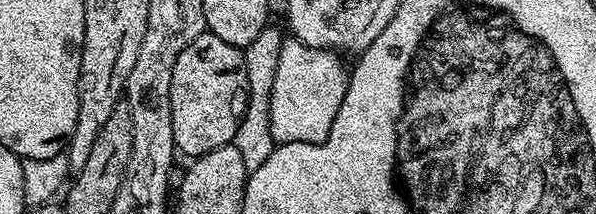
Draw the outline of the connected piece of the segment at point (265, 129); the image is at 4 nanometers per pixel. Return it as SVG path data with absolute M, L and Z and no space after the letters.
M269 25L250 41L250 45L243 48L246 61L246 81L248 82L248 104L246 113L238 125L238 133L235 137L235 145L238 153L242 153L242 161L246 164L249 173L258 169L266 157L278 146L270 133L270 93L274 89L274 73L278 73L278 57L284 47L285 32L279 31L275 25Z

